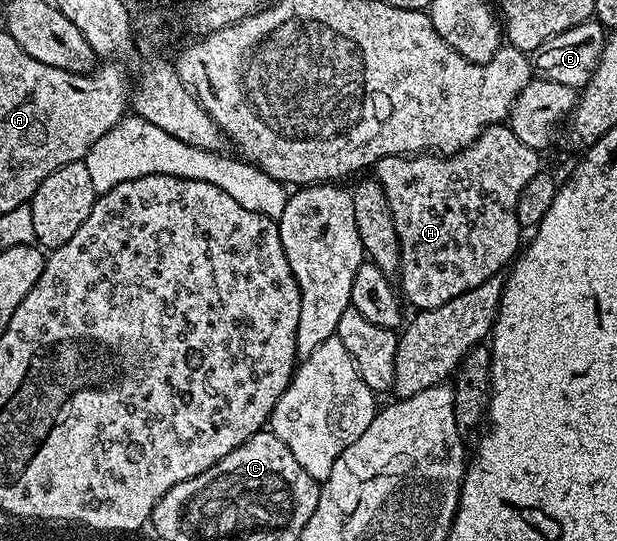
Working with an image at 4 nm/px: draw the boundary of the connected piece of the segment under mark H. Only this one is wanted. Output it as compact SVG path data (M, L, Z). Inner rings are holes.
M496 124L486 126L473 144L455 154L394 154L375 163L373 174L385 188L385 196L389 196L389 208L399 237L397 282L400 282L402 297L406 301L408 298L416 311L437 308L461 296L461 292L477 288L477 284L500 273L520 253L521 227L517 220L517 204L521 192L540 173L539 158L536 151L513 136L510 125Z

